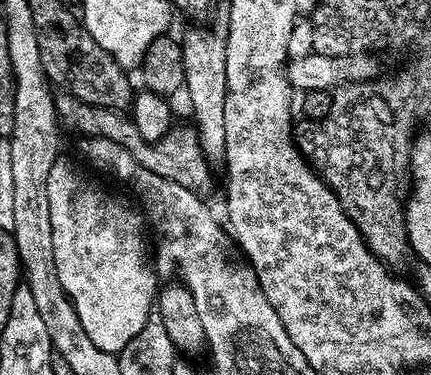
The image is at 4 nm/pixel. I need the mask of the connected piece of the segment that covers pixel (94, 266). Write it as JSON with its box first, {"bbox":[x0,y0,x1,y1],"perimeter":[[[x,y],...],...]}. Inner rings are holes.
{"bbox":[46,159,158,354],"perimeter":[[[56,159],[50,166],[50,178],[46,178],[58,282],[62,282],[90,342],[104,352],[119,354],[146,326],[157,303],[158,273],[150,255],[145,218],[64,159]]]}

